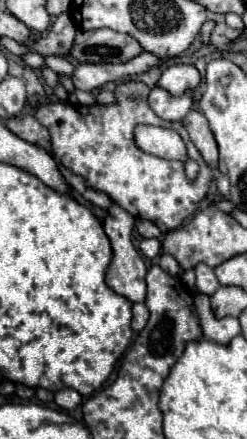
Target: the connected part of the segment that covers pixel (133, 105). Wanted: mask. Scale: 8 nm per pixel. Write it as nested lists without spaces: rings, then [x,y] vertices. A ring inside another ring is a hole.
[[[127,80],[117,84],[113,104],[95,104],[95,106],[75,106],[69,102],[51,102],[41,106],[35,112],[35,118],[49,130],[51,134],[51,150],[55,158],[69,168],[73,174],[81,176],[89,188],[101,190],[109,194],[109,198],[127,210],[135,218],[151,220],[159,226],[161,232],[175,230],[181,226],[193,212],[197,204],[205,198],[209,184],[215,176],[215,170],[205,164],[195,144],[189,140],[189,134],[181,122],[161,120],[147,104],[151,88],[143,82]],[[137,124],[157,124],[163,128],[175,130],[185,146],[187,156],[193,158],[201,166],[199,178],[189,182],[185,178],[183,162],[179,160],[163,160],[151,154],[141,152],[133,140],[133,128]]]

